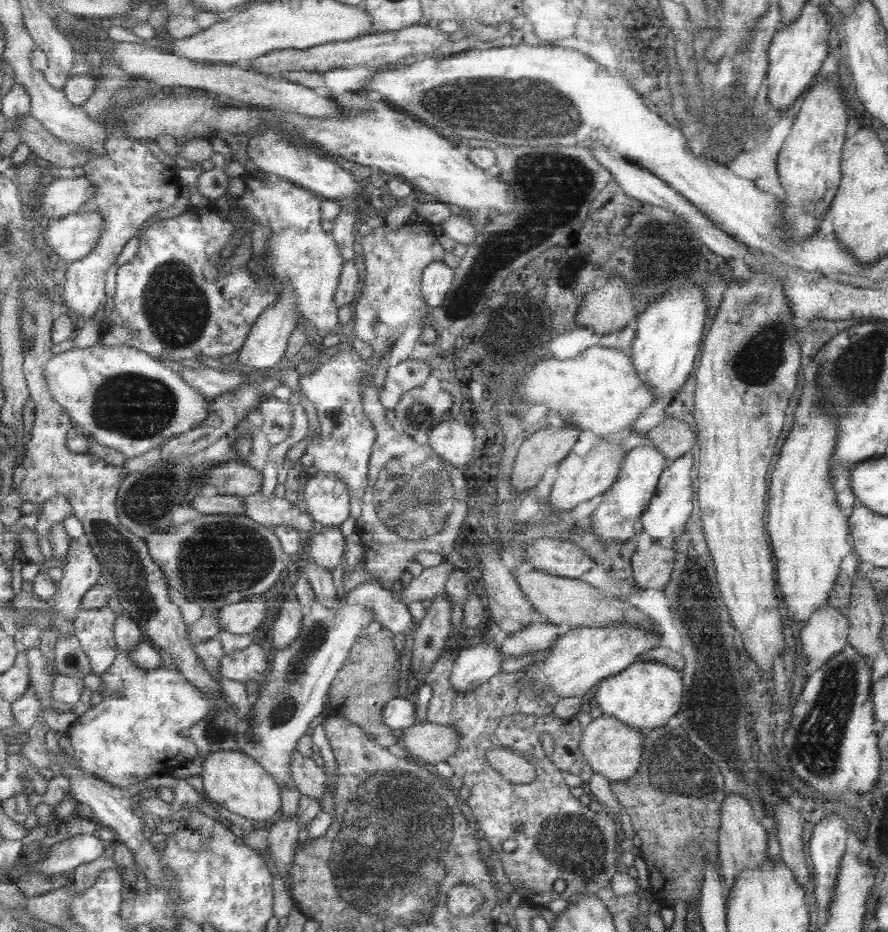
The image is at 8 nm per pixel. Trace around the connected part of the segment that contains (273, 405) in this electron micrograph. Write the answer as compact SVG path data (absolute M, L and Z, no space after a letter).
M269 395L261 402L260 412L266 416L266 424L262 430L270 436L273 446L286 442L292 435L294 428L294 408L290 403L280 401L274 396Z

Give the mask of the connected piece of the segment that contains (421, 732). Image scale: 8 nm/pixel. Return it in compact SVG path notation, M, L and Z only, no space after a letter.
M424 721L405 731L409 755L428 767L449 762L458 753L461 732L453 726Z

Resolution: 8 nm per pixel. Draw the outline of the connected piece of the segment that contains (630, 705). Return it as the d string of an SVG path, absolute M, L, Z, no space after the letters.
M639 659L622 672L600 681L597 687L598 691L595 693L595 700L603 715L613 716L629 725L630 728L637 728L647 732L663 727L672 716L677 714L682 702L683 678L682 673L670 668L670 665Z

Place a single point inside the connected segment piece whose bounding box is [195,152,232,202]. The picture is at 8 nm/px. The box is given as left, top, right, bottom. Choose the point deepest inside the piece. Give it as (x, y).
(213, 184)

